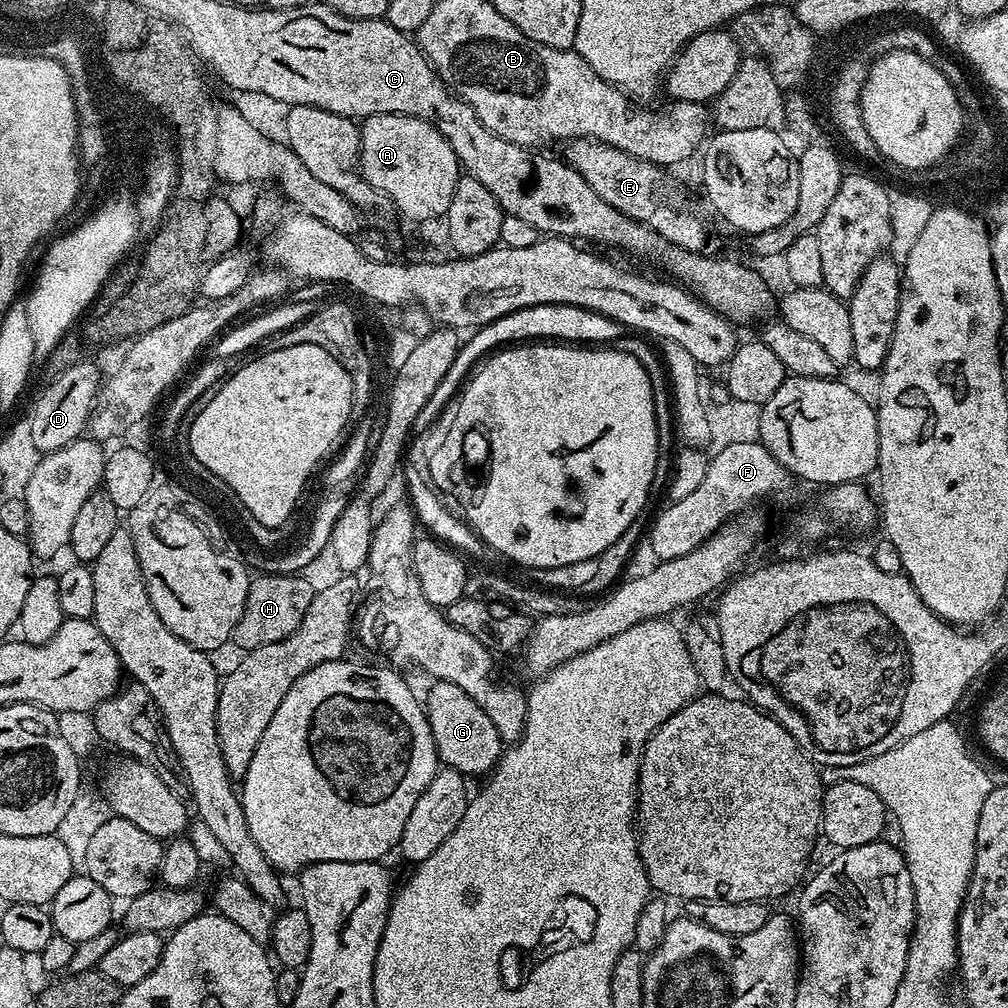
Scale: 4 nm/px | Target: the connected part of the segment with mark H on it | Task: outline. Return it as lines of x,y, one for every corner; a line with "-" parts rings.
301,574
253,575
248,582
246,606
242,618
238,618
238,626
234,626
231,643
244,652
252,652
258,646
270,646
270,642
290,638
290,634
302,626
302,618
306,618
306,610
310,610
310,602
316,593

